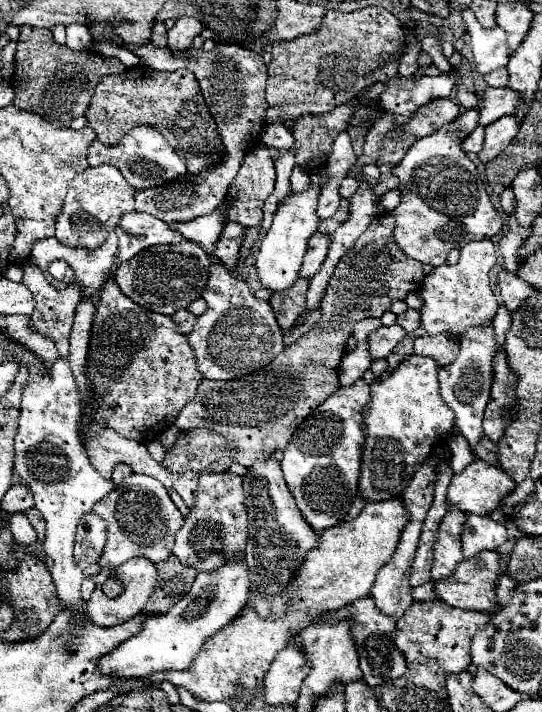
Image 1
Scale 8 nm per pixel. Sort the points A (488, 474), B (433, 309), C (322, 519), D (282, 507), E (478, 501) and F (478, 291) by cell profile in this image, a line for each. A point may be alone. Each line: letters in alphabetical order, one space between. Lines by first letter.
A E
B F
C
D

